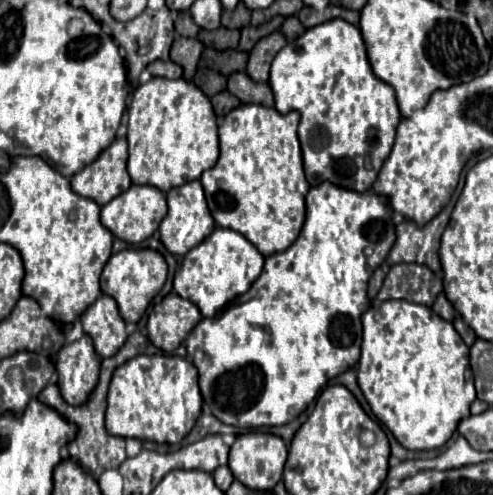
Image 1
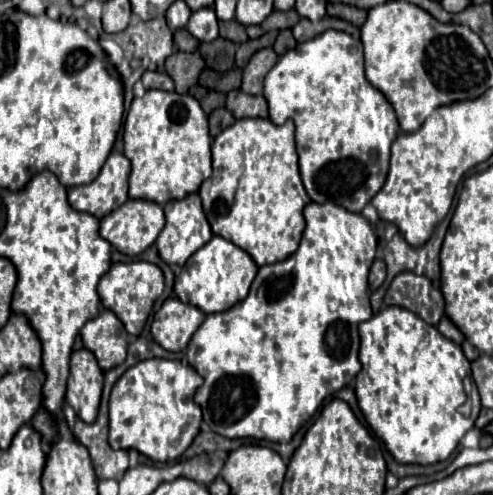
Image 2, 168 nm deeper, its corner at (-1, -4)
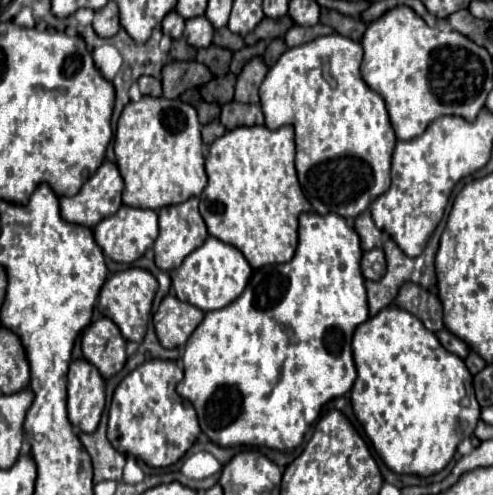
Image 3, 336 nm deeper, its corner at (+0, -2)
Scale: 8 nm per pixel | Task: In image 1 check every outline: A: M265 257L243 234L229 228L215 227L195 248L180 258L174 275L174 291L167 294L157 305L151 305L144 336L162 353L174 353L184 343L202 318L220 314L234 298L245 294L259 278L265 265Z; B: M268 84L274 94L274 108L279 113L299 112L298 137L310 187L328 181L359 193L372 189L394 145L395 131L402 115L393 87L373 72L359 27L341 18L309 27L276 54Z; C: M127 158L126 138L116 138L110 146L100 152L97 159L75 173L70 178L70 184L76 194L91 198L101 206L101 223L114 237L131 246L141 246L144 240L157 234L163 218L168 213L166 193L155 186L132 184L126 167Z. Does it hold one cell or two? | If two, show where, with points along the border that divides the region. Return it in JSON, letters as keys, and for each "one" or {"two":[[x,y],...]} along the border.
{"A":{"two":[[174,291],[189,299],[196,306],[202,317]]},"B":"one","C":{"two":[[132,185],[115,195],[101,207]]}}

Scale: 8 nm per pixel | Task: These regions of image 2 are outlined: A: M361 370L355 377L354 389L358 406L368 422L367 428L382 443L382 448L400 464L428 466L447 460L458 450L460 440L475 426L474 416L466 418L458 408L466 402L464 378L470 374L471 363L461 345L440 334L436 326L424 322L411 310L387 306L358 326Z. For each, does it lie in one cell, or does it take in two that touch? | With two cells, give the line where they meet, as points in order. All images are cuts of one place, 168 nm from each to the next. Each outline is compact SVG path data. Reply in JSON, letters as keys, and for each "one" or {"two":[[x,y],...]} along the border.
{"A":"one"}

